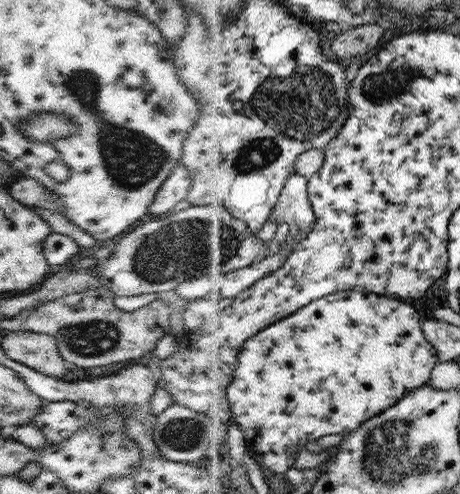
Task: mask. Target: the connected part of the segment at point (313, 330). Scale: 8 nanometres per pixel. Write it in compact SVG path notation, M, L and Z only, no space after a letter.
M362 290L337 292L314 301L281 322L265 328L260 334L253 336L245 346L246 348L243 348L244 352L240 356L238 376L234 376L236 380L230 386L230 402L232 402L235 419L240 422L240 424L236 424L238 444L241 447L249 447L250 451L256 452L253 458L263 462L264 467L280 476L295 466L297 454L306 450L308 442L320 440L328 434L347 436L351 432L357 431L367 420L398 404L409 392L428 385L433 378L434 369L440 363L439 352L424 332L422 314L418 312L416 306L412 305L412 302L398 296L382 296L380 293L368 293Z

